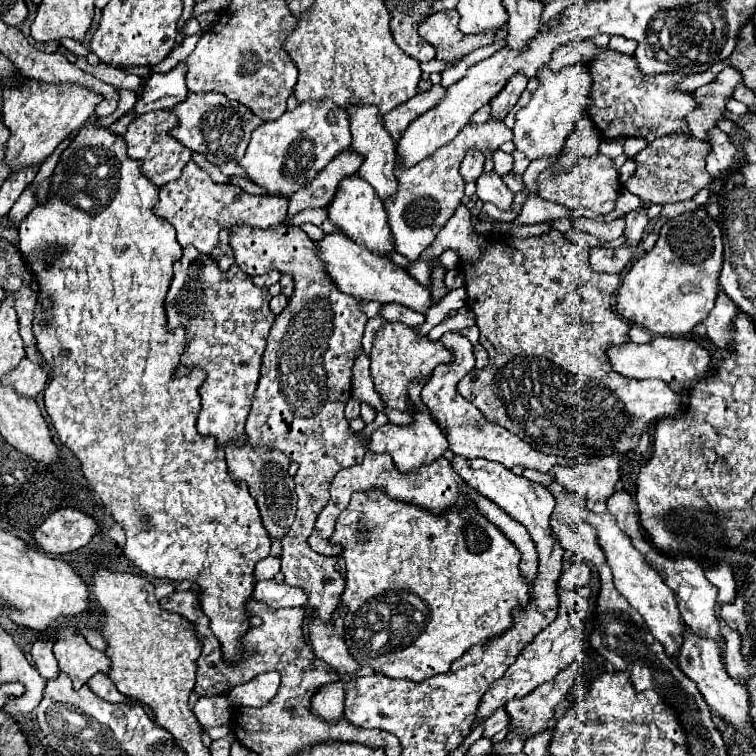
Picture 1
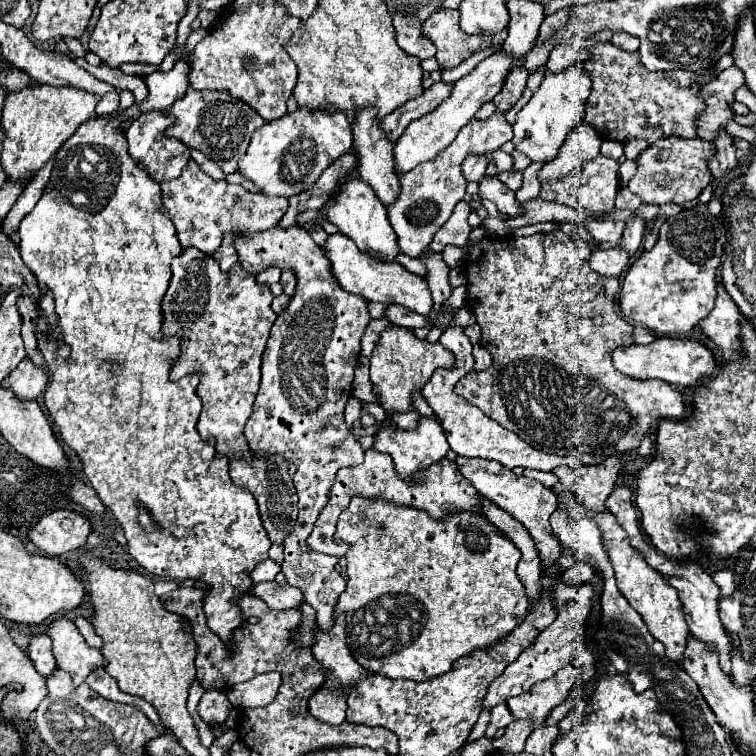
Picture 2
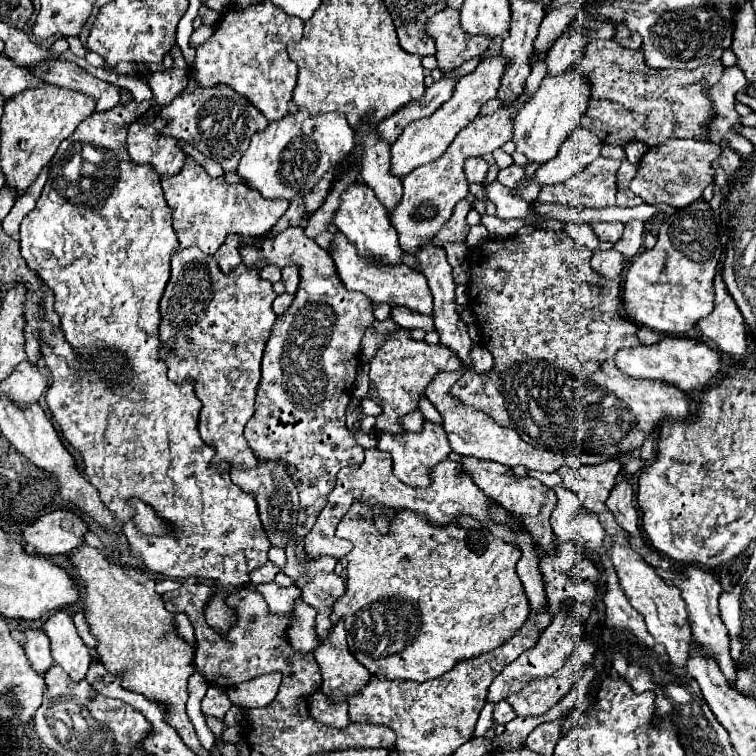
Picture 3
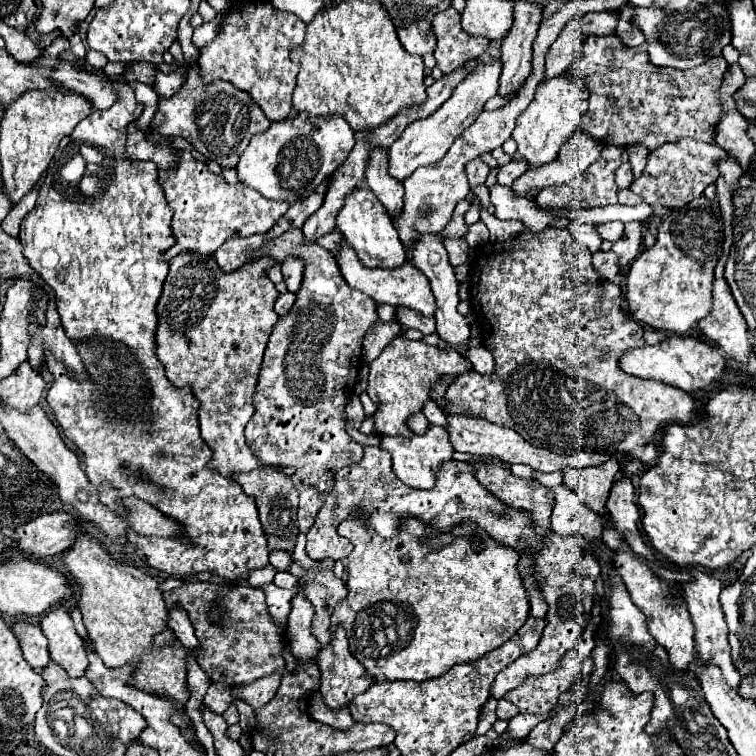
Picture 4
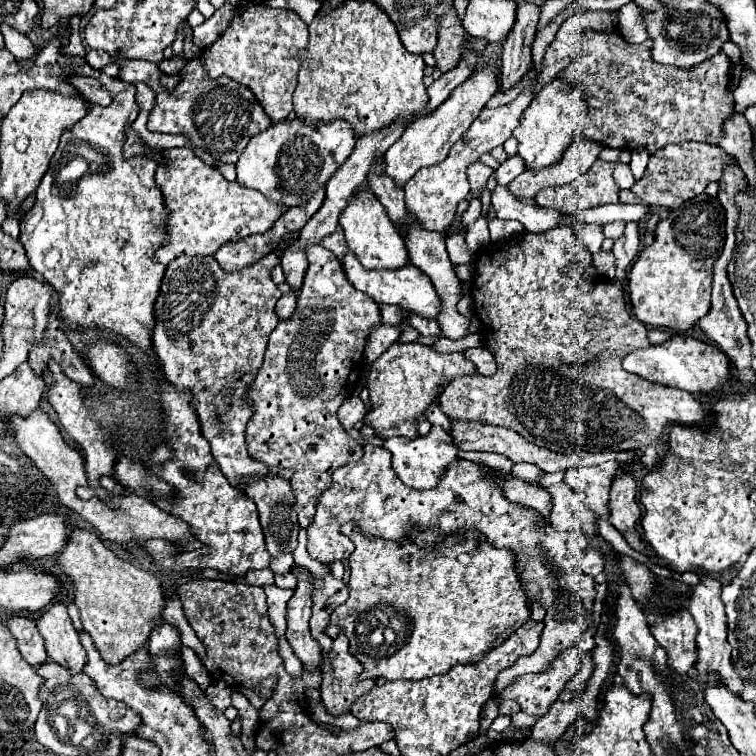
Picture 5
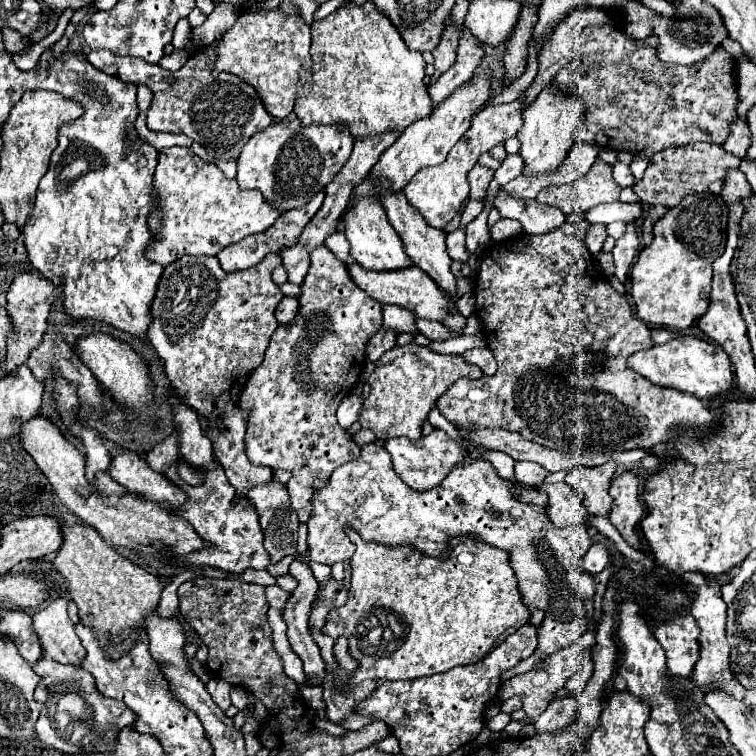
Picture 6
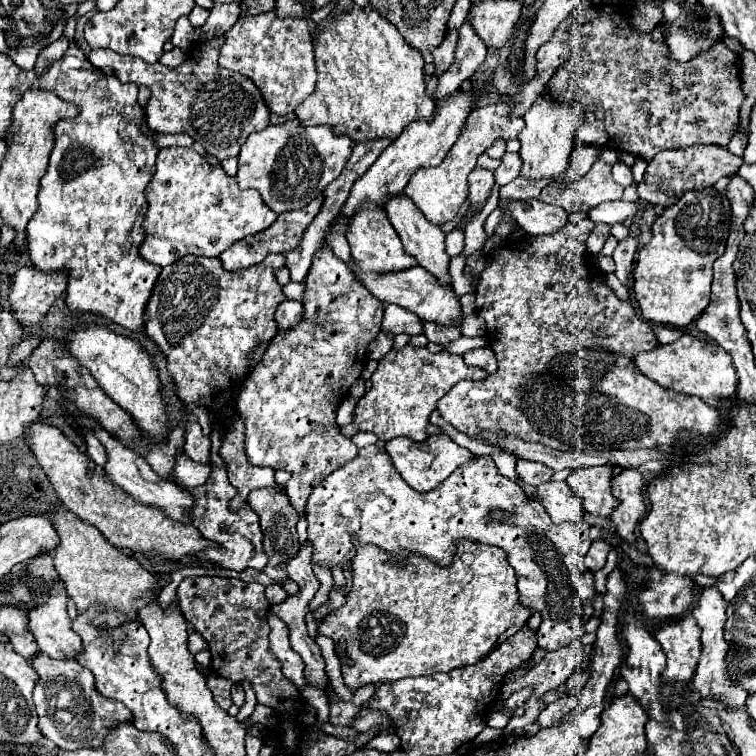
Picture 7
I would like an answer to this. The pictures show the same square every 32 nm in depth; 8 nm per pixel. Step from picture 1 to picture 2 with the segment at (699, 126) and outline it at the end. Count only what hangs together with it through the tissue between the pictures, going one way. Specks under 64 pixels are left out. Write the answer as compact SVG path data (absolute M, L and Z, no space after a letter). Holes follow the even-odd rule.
M730 66L720 72L718 80L706 84L700 90L700 96L708 104L706 112L702 114L700 122L696 124L700 138L714 142L714 134L718 134L718 130L724 130L724 126L734 120L736 114L732 112L730 104L734 102L734 92L738 88L742 88L744 84L746 84L746 80L744 80L742 70L736 66Z

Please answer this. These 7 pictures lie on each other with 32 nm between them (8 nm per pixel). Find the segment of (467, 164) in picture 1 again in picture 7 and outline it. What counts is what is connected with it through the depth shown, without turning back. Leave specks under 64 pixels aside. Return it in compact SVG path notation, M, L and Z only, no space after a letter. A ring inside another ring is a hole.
M474 168L474 172L468 178L470 182L470 190L468 190L468 202L472 206L476 206L478 210L484 208L484 204L490 198L492 186L494 186L494 174L490 170L482 170L482 168Z

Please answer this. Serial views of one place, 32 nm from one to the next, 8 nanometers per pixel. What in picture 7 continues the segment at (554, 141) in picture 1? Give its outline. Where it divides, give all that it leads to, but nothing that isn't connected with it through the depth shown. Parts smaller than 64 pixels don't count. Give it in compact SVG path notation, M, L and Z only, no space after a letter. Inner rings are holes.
M540 94L538 100L526 110L526 114L522 118L524 118L526 126L518 134L518 140L520 140L518 154L522 158L520 176L528 178L528 180L546 178L550 182L558 182L560 178L564 178L564 174L568 170L570 154L574 152L574 132L582 122L582 108L578 104L566 106L566 104L546 98L546 94Z

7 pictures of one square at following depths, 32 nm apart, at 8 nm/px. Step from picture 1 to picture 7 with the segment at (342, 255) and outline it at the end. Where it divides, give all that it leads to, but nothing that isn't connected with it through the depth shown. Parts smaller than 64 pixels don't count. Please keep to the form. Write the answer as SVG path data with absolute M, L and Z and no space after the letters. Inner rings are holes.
M352 266L352 270L376 298L380 298L382 302L388 302L388 304L398 304L398 306L418 314L426 322L434 322L442 328L454 328L454 326L460 326L464 320L460 296L454 292L454 288L450 284L444 284L438 278L434 278L434 274L430 274L428 270L422 270L422 266L414 266L414 268L402 270L402 272L394 272L394 274L360 272L356 266Z

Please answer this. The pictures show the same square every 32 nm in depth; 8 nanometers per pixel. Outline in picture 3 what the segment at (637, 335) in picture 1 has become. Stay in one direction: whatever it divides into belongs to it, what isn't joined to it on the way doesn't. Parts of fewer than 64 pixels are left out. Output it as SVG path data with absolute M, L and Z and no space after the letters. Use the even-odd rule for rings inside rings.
M644 326L639 327L638 339L644 345L654 344L654 343L658 342L659 340L661 340L663 337L664 337L663 334L657 333L649 328L646 328Z

